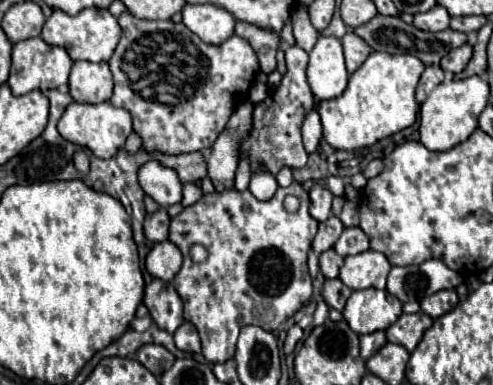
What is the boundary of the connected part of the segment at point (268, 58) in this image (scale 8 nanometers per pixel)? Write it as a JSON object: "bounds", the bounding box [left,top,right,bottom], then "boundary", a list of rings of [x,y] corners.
{"bounds":[235,22,281,74],"boundary":[[[237,22],[235,34],[239,38],[245,38],[253,46],[257,60],[259,60],[259,68],[265,74],[271,74],[275,70],[275,52],[277,52],[277,46],[281,42],[279,36],[275,32],[257,28],[257,26],[247,24],[247,22]]]}

